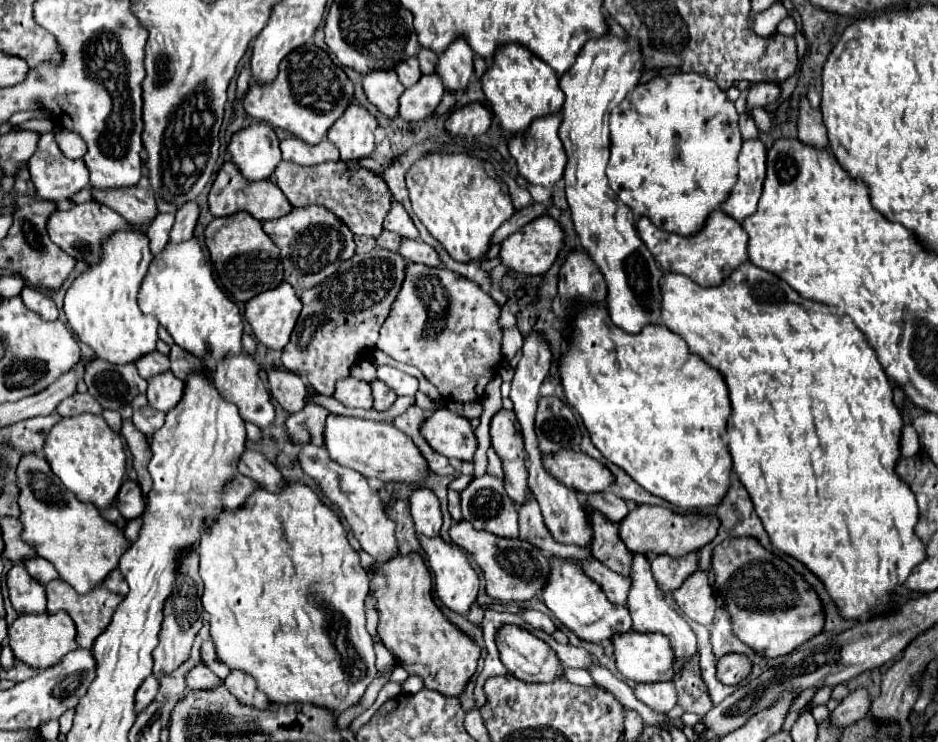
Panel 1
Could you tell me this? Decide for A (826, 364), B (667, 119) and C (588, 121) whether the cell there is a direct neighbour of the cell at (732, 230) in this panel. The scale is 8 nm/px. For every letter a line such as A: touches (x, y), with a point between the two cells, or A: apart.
A: touches (700, 284)
B: touches (675, 233)
C: touches (648, 248)

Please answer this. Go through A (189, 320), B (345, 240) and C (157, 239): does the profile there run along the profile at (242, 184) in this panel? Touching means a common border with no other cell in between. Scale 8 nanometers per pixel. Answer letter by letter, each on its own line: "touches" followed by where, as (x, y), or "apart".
A: apart
B: touches (278, 216)
C: apart

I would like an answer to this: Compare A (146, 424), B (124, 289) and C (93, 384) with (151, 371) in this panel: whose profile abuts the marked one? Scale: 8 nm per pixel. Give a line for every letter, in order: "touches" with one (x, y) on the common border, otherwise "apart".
A: apart
B: touches (145, 355)
C: touches (139, 373)

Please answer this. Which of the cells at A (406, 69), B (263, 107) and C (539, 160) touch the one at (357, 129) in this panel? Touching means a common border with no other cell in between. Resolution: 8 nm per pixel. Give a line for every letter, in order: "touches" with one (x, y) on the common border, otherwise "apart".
A: apart
B: touches (336, 120)
C: apart

